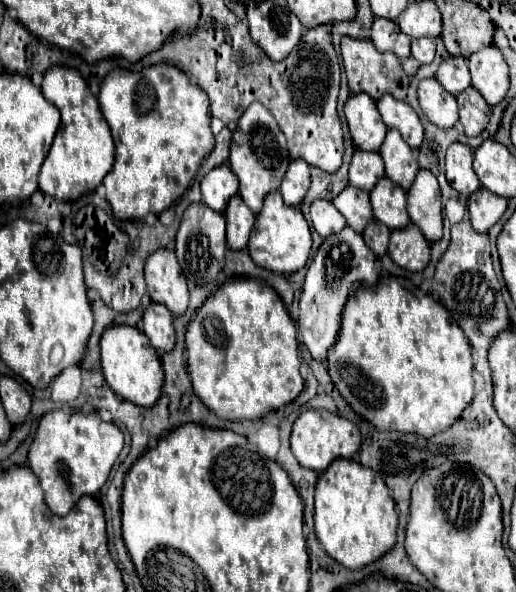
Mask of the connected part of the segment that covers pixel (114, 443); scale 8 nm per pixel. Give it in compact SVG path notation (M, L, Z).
M47 412L39 420L39 428L31 444L29 466L43 484L49 510L55 516L67 516L81 496L97 494L105 484L121 448L123 432L113 422L103 422L97 412Z

